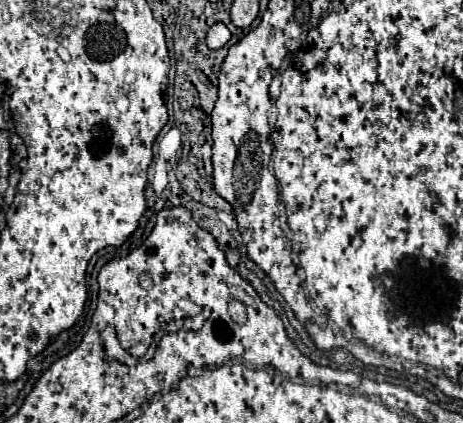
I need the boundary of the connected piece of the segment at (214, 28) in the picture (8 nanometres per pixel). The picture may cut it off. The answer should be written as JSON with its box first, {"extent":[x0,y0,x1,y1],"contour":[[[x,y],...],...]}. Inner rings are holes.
{"extent":[207,23,231,49],"contour":[[[215,23],[207,31],[207,45],[211,49],[219,49],[219,47],[223,47],[229,41],[229,37],[231,37],[231,33],[229,33],[227,25],[225,23]]]}

